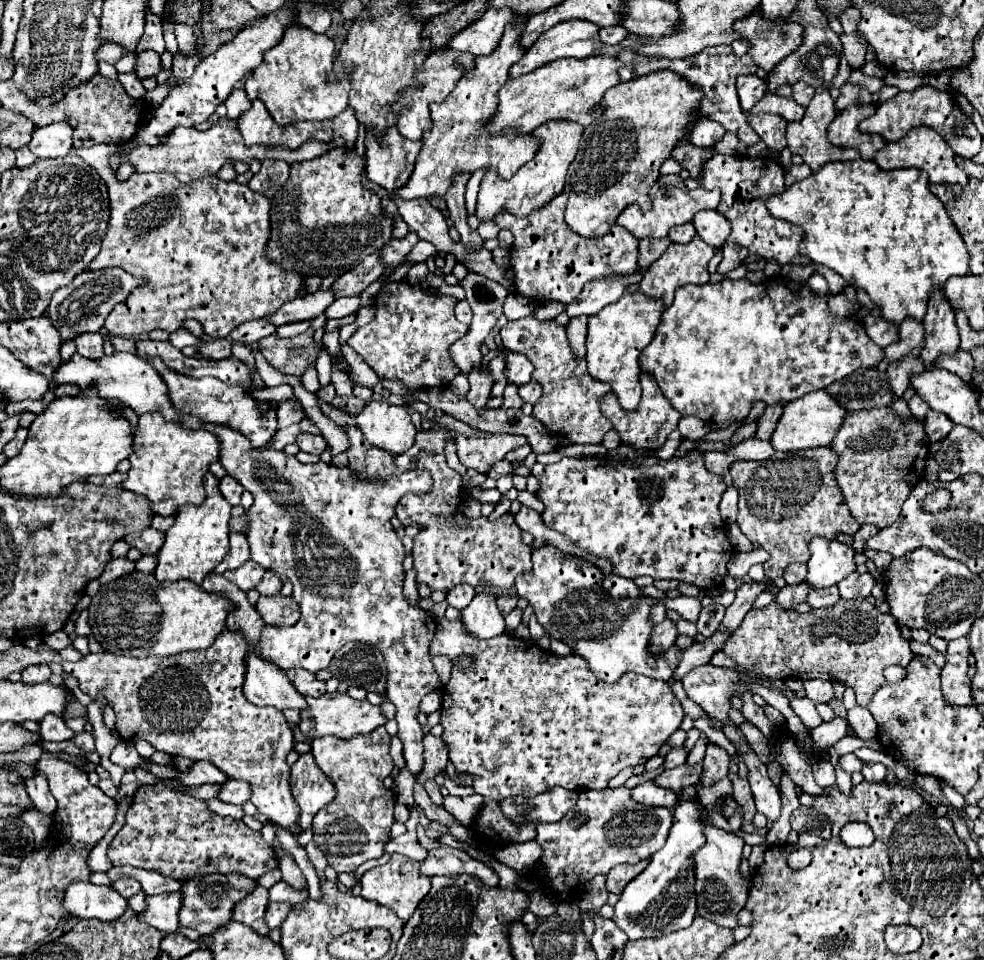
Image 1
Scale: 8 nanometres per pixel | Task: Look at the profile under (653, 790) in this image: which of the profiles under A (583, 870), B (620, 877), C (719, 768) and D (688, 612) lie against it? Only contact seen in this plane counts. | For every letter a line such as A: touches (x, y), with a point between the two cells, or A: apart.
A: touches (646, 804)
B: apart
C: apart
D: apart

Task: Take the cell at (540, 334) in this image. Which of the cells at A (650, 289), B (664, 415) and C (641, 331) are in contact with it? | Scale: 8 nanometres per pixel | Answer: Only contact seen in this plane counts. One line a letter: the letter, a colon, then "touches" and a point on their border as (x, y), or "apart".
A: apart
B: touches (602, 412)
C: touches (596, 379)

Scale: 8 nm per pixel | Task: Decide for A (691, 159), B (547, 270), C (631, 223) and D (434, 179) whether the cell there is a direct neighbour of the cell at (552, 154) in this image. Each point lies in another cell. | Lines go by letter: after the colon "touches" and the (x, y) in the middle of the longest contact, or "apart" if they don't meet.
A: apart
B: touches (530, 212)
C: apart
D: touches (521, 165)

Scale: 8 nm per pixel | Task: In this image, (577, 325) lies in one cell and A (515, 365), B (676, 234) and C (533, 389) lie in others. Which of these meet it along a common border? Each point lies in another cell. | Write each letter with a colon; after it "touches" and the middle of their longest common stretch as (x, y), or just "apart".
A: apart
B: apart
C: apart

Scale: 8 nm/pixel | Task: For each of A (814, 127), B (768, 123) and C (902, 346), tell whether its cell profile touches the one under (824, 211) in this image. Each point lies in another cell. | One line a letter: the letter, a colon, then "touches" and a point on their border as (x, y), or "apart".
A: touches (836, 161)
B: apart
C: touches (910, 316)

